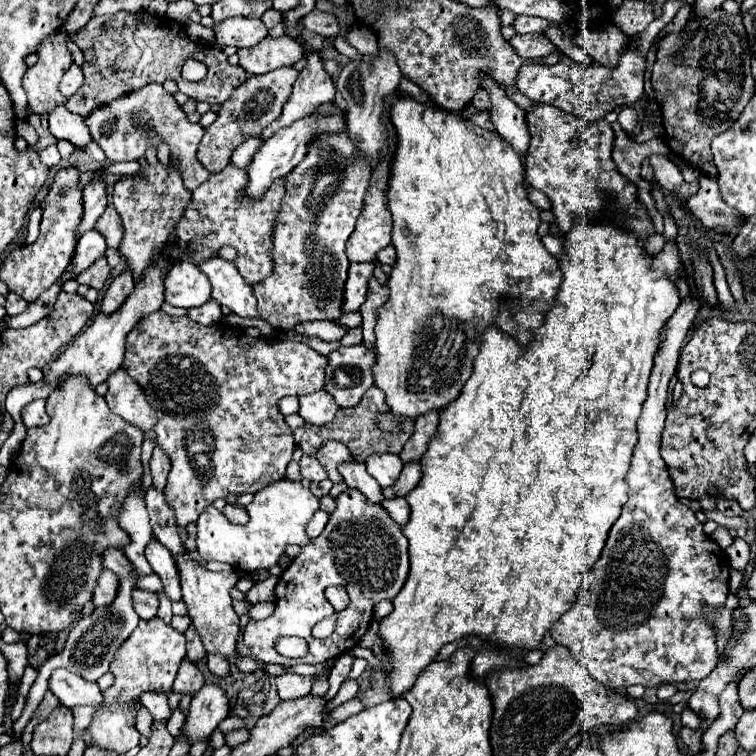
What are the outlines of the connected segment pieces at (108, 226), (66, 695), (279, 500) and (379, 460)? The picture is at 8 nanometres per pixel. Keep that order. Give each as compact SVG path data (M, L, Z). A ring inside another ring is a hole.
M107 205L105 213L99 217L95 229L107 239L107 245L117 249L121 237L123 237L123 223L119 221L119 213L115 211L113 205Z
M55 669L49 679L49 687L67 707L75 707L75 705L97 707L103 703L103 693L97 681L83 681L83 677L67 669Z
M279 479L255 493L253 501L247 505L247 525L231 523L221 511L209 505L197 519L197 551L205 561L223 561L243 573L269 569L279 563L287 545L307 545L311 541L305 529L317 509L319 499L307 487L289 479Z
M393 453L371 455L371 457L367 457L365 465L367 465L367 473L373 479L377 479L377 483L381 487L391 487L397 481L397 477L399 477L399 473L403 469L401 457L393 455Z

